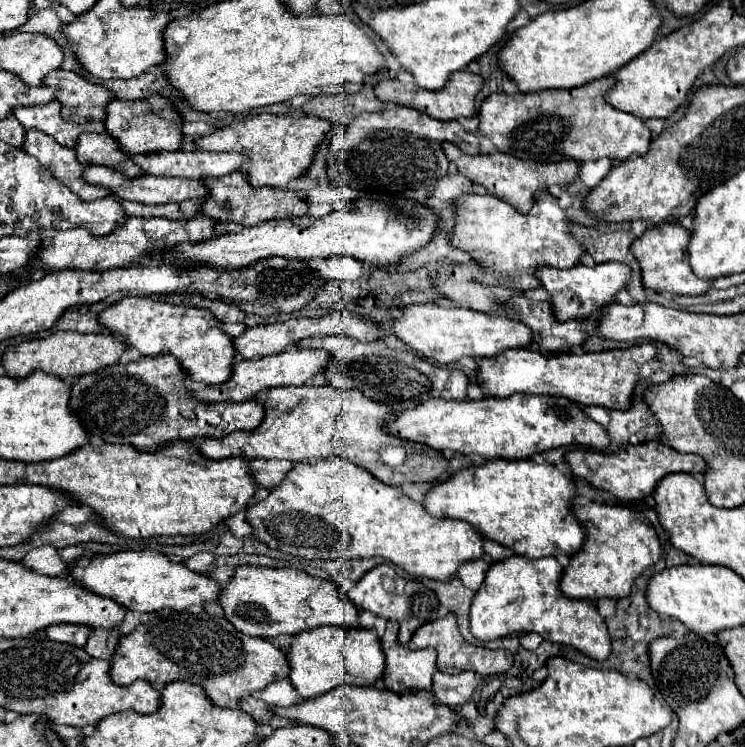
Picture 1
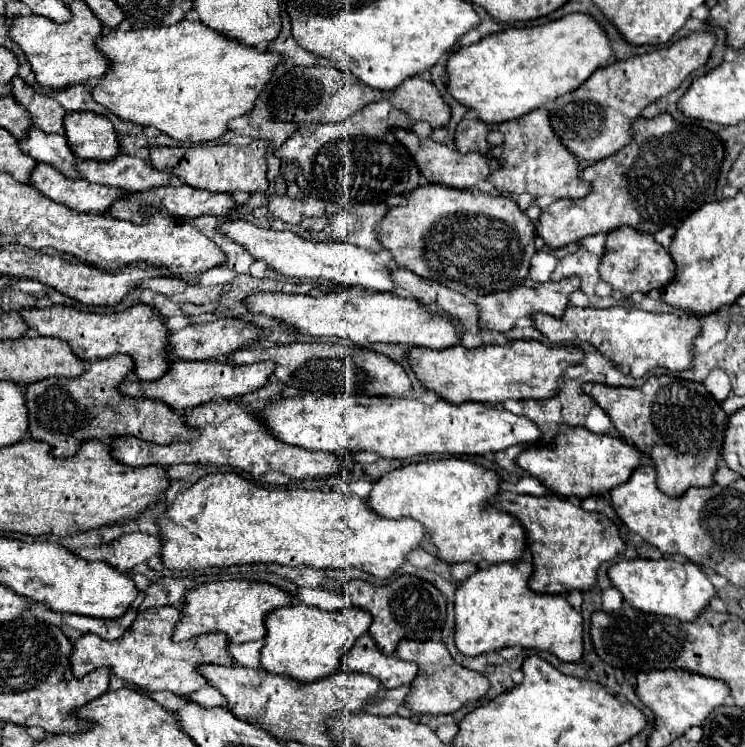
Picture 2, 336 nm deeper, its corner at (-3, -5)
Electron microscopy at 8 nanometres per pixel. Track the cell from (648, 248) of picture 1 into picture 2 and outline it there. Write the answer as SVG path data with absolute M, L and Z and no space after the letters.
M618 228L606 236L604 254L600 260L600 278L612 286L612 290L630 296L634 292L650 292L666 286L674 278L676 266L668 256L668 250L660 246L650 234L636 232L634 228Z

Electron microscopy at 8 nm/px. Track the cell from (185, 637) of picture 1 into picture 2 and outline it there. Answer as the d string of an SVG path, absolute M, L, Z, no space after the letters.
M162 606L140 612L136 622L118 640L110 642L94 634L82 634L72 648L72 672L76 676L86 676L96 668L106 666L118 678L138 686L140 690L168 690L176 696L190 696L206 684L206 680L198 674L200 664L232 664L234 658L228 654L228 640L224 634L200 634L178 644L172 642L172 632L180 618L180 610Z

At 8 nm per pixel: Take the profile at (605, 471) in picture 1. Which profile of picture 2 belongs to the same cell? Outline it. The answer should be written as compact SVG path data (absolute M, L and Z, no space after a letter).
M564 428L564 432L560 432L560 436L556 436L556 440L550 444L524 450L516 458L516 466L538 478L550 492L582 500L588 496L598 496L598 492L610 492L614 486L624 484L632 470L644 460L648 458L622 438L610 434L594 434L586 428Z

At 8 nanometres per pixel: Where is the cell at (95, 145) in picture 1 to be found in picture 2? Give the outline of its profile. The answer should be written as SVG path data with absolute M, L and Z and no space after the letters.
M32 128L32 130L28 130L28 136L20 142L20 148L24 148L24 152L28 152L28 156L32 156L34 160L52 164L64 176L80 178L80 174L74 168L76 156L70 150L64 136L46 134L46 132Z

